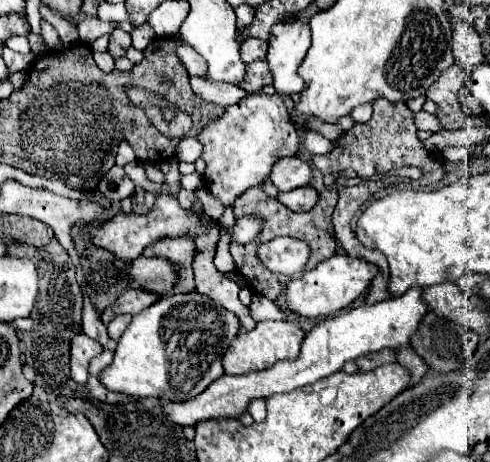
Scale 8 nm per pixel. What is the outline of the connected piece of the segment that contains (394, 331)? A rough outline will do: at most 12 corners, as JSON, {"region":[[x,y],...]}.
{"region":[[422,288],[316,324],[296,360],[224,374],[170,422],[240,418],[382,348],[410,348]]}

